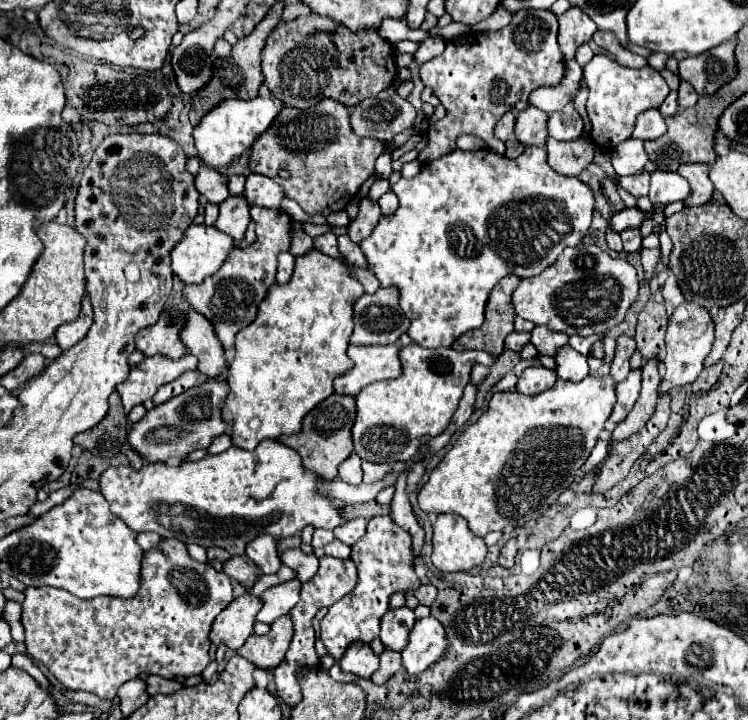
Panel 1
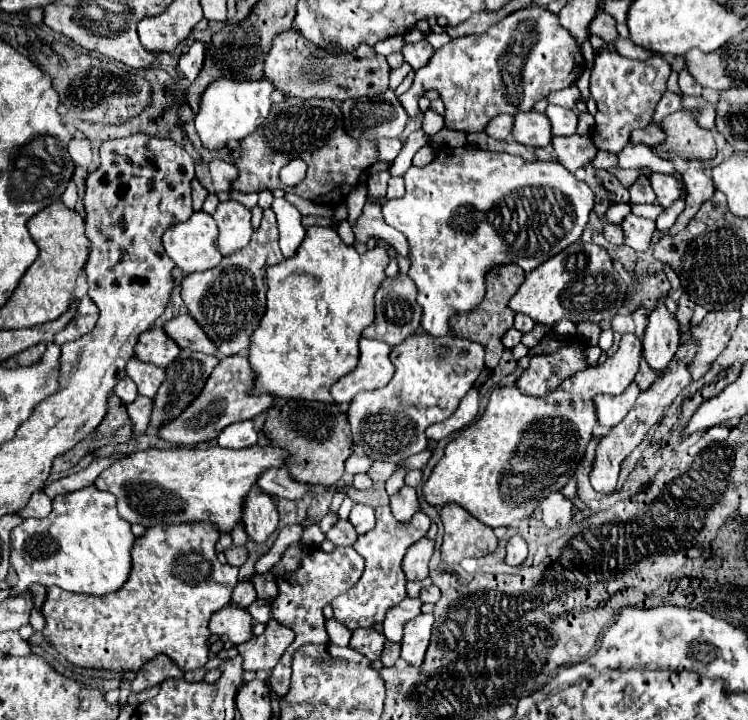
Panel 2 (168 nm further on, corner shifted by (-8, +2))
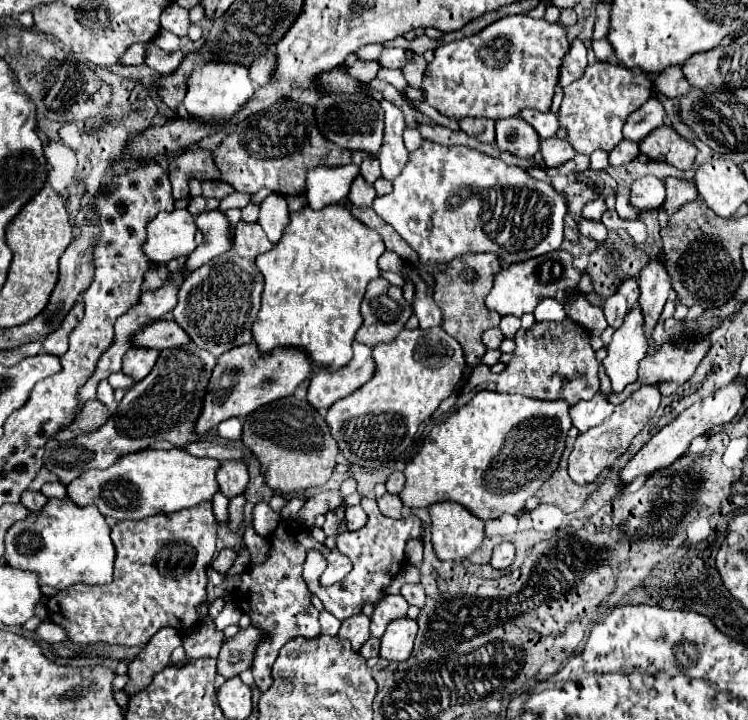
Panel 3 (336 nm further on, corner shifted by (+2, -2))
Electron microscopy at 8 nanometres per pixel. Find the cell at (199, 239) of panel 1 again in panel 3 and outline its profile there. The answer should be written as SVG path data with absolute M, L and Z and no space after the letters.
M176 209L172 213L160 213L156 215L150 223L148 223L148 241L144 245L144 253L156 261L156 263L170 263L172 259L180 259L180 257L188 257L194 249L196 249L196 237L198 227L194 221L194 215L188 213L188 209Z

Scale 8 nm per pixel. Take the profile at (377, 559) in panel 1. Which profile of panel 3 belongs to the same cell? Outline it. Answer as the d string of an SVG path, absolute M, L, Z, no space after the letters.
M366 497L362 499L360 505L368 515L368 523L360 531L354 533L348 531L336 537L338 551L352 561L354 569L340 583L330 587L320 587L316 593L318 599L324 603L324 609L340 621L362 613L362 607L366 603L378 605L386 597L384 589L392 583L392 577L404 565L404 547L408 539L422 535L422 521L416 515L408 515L402 519L384 517L376 505L376 499L366 499Z

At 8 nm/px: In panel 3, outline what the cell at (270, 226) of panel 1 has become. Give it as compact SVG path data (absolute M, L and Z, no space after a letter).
M240 219L232 249L184 277L178 293L178 305L172 311L174 321L198 347L210 351L214 357L252 341L250 327L260 309L260 295L264 287L264 277L258 273L254 259L270 249L272 243L264 235L260 223L246 223Z

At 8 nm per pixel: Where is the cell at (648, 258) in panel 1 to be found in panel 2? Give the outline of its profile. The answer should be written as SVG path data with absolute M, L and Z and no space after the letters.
M690 161L688 171L684 173L684 185L686 185L686 209L678 215L676 223L670 227L670 233L678 233L686 227L686 223L698 213L698 209L702 207L704 201L708 201L714 193L714 185L712 179L704 173L704 169L700 167L700 161Z

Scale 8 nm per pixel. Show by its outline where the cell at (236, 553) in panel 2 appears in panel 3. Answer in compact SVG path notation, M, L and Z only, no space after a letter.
M222 549L222 551L218 553L218 557L212 561L212 567L214 567L218 573L226 575L234 561L236 561L236 551L234 551L234 549Z

